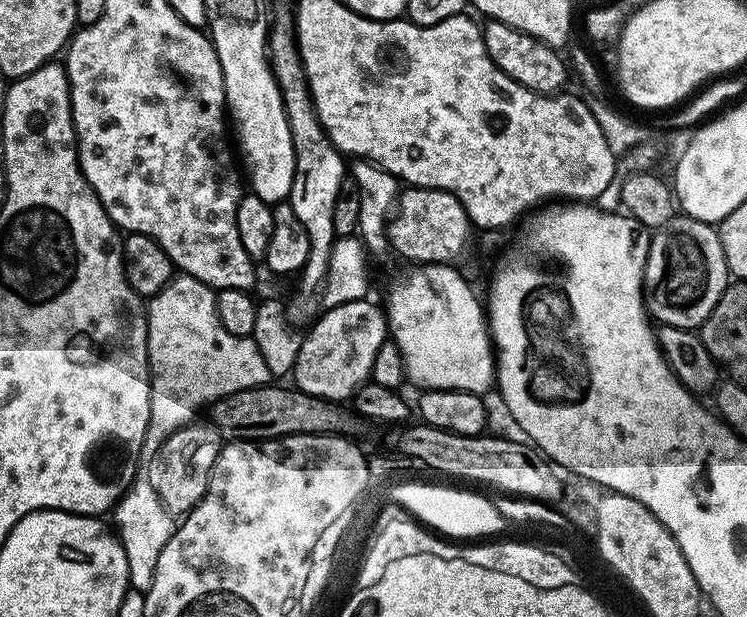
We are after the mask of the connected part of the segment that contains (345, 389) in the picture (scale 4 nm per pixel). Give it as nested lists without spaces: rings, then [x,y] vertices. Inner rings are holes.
[[[365,298],[325,309],[313,321],[310,332],[306,332],[300,341],[292,371],[299,391],[339,403],[351,399],[361,384],[371,377],[374,355],[389,335],[385,309],[371,300]]]

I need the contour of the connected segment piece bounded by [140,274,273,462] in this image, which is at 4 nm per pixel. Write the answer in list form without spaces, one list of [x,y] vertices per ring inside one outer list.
[[[183,274],[173,275],[172,281],[157,296],[151,297],[147,301],[146,307],[148,309],[148,374],[152,381],[152,393],[150,394],[150,422],[146,430],[144,445],[140,451],[140,459],[144,462],[154,458],[154,454],[160,449],[162,442],[166,442],[166,438],[170,438],[170,434],[174,434],[179,428],[185,428],[187,424],[193,423],[199,417],[196,415],[199,414],[200,408],[205,407],[204,409],[207,409],[223,396],[229,396],[238,390],[261,388],[262,385],[269,383],[273,379],[270,370],[266,370],[266,361],[262,359],[262,354],[258,350],[256,341],[251,336],[230,334],[230,330],[226,330],[226,326],[222,326],[222,322],[216,313],[216,292],[209,288],[208,285],[195,280],[194,277]]]

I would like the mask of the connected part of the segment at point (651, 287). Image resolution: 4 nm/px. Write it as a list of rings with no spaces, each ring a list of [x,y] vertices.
[[[677,215],[652,236],[644,271],[644,298],[653,321],[670,328],[699,329],[730,283],[719,231],[704,220]]]

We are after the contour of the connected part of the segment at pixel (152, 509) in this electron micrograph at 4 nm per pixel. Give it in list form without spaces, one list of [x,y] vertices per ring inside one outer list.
[[[137,471],[132,484],[125,490],[124,497],[112,509],[110,519],[116,523],[114,532],[126,554],[129,585],[139,592],[148,592],[150,586],[154,586],[154,570],[158,570],[158,557],[162,555],[162,550],[166,550],[166,542],[170,542],[178,524],[172,513],[166,510],[166,506],[162,506],[162,498],[158,498],[154,486],[150,486],[147,471]]]

